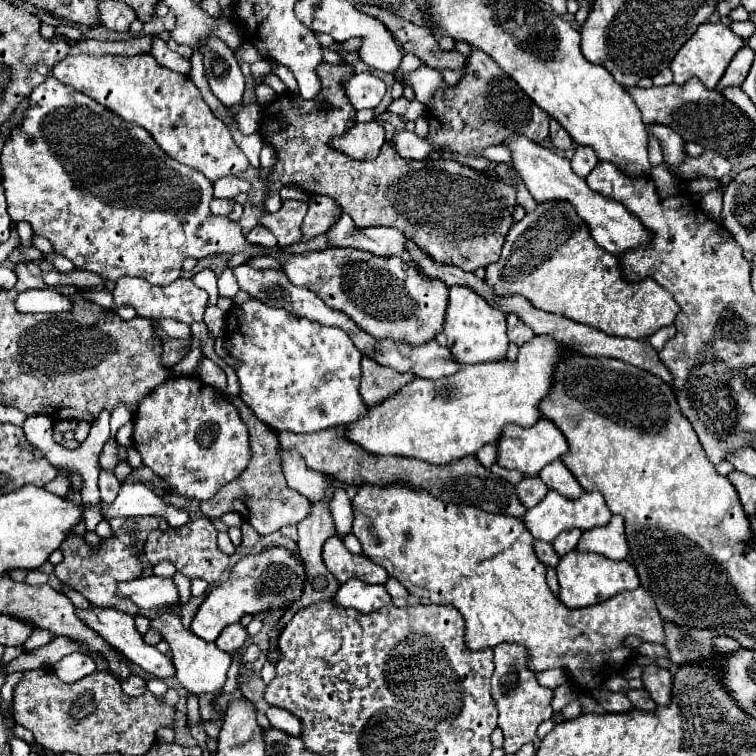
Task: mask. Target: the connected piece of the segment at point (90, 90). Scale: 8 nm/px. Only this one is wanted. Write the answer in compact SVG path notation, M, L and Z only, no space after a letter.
M68 55L54 65L52 75L68 87L92 97L124 121L144 127L168 157L198 169L210 181L240 175L250 165L234 143L230 129L216 119L190 77L156 63L152 55Z

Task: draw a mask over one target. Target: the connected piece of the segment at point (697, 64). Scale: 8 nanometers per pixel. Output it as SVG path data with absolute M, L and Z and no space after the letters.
M704 23L696 29L696 33L686 41L686 45L680 47L678 55L672 59L670 69L674 73L674 83L682 85L686 83L690 77L698 77L706 89L716 89L718 81L722 79L730 59L736 55L738 47L742 47L744 41L734 35L734 31L730 31L728 25L724 23Z

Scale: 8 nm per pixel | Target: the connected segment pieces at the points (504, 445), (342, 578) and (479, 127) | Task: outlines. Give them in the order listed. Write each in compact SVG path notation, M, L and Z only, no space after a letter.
M540 419L532 427L518 427L518 425L506 425L504 433L498 441L498 463L506 469L520 471L524 477L536 477L542 467L546 467L552 461L562 459L568 453L568 441L562 435L562 431L548 419Z
M330 537L324 543L324 563L340 583L346 583L348 579L354 577L366 583L380 583L380 585L388 581L388 573L380 565L372 563L364 555L350 553L338 537Z
M472 47L466 73L450 87L450 103L438 95L428 107L428 137L422 139L410 131L398 131L392 143L406 159L426 159L430 153L450 151L462 157L480 157L490 145L504 143L508 131L526 135L540 143L549 135L550 116L544 112L484 51Z

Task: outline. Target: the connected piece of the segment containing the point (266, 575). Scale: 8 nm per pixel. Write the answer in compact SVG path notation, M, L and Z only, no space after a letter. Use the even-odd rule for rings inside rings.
M270 547L262 553L246 555L232 567L230 579L218 589L210 591L198 609L190 631L200 639L216 641L224 627L238 623L246 613L254 615L262 609L284 609L290 607L290 603L296 603L298 595L302 595L302 583L306 583L306 567L302 559L298 559L298 553L284 547Z

